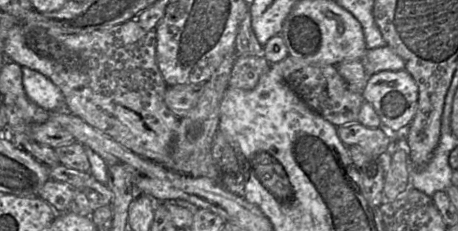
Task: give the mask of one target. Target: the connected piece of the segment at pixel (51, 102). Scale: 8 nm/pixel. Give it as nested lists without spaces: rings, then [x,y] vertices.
[[[22,67],[22,83],[27,97],[42,109],[63,110],[64,101],[59,88],[40,72]]]

